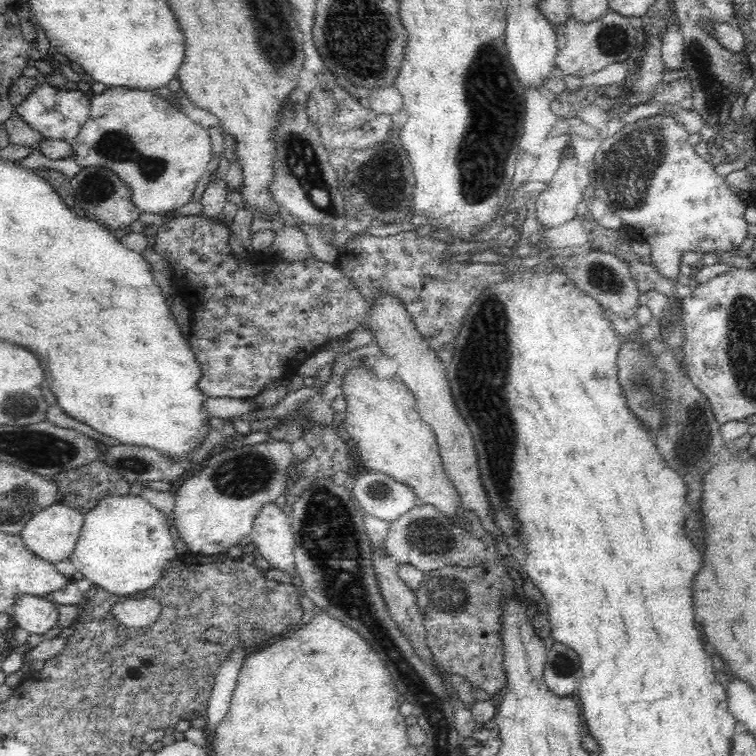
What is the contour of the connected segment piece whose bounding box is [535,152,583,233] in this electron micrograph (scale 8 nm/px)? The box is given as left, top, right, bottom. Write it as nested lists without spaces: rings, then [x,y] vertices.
[[[572,152],[564,160],[561,160],[560,168],[549,180],[548,188],[536,197],[537,219],[542,224],[542,233],[547,232],[549,229],[560,227],[578,216],[576,214],[576,206],[582,202],[583,195],[576,183],[576,172],[577,160]]]

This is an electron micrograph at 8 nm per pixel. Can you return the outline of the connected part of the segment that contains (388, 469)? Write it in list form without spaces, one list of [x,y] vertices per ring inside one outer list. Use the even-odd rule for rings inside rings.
[[[356,368],[342,381],[342,392],[348,402],[343,420],[366,470],[383,472],[414,491],[418,505],[432,505],[436,511],[454,522],[462,522],[459,498],[445,471],[437,436],[421,419],[415,407],[415,396],[404,383],[380,380],[374,374]]]

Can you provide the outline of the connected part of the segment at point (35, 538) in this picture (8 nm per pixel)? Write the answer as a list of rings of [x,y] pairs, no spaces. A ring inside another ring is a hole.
[[[56,502],[35,513],[23,526],[20,537],[25,542],[26,548],[42,560],[50,561],[50,563],[70,560],[75,544],[78,542],[84,519],[81,512]]]

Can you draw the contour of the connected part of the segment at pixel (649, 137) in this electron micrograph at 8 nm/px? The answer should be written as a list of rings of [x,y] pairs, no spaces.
[[[655,116],[642,120],[639,119],[638,122],[628,123],[628,126],[626,126],[622,132],[618,132],[618,134],[614,134],[614,136],[602,141],[595,159],[595,198],[602,198],[602,200],[608,204],[609,209],[614,210],[616,216],[622,219],[624,226],[628,224],[632,230],[636,230],[640,236],[644,236],[644,240],[652,246],[652,265],[658,269],[658,272],[662,276],[674,281],[676,281],[679,275],[678,266],[680,266],[680,254],[682,254],[684,250],[698,252],[699,255],[708,254],[708,252],[712,252],[712,250],[732,251],[734,250],[734,246],[738,246],[738,244],[746,238],[747,227],[749,225],[745,219],[746,208],[744,208],[744,204],[732,194],[732,190],[728,188],[728,183],[726,183],[724,177],[714,174],[714,166],[710,166],[708,162],[704,162],[704,158],[694,152],[694,148],[686,141],[688,135],[689,132],[671,116]]]

